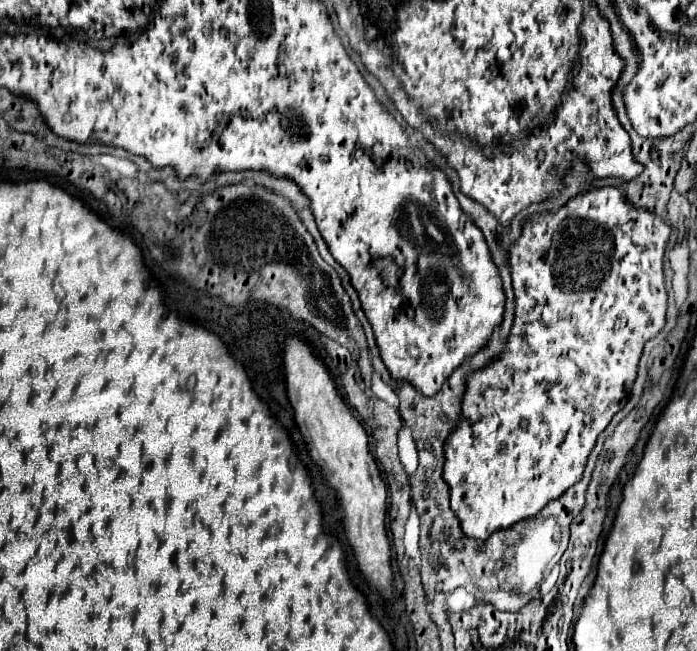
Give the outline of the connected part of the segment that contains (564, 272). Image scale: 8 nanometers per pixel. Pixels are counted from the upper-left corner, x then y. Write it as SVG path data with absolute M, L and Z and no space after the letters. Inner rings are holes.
M591 187L579 193L577 197L569 199L557 211L535 213L523 221L521 237L513 241L507 251L507 265L511 271L513 293L515 293L515 319L511 333L507 337L507 347L487 367L467 375L459 421L451 427L451 433L445 441L443 479L449 485L451 509L459 519L465 537L487 539L495 531L511 529L517 521L537 515L549 501L561 497L575 481L581 479L587 457L595 447L597 435L609 425L613 415L621 411L627 403L633 381L637 379L637 367L643 353L643 345L665 327L667 289L665 289L665 273L663 273L663 255L669 237L671 237L671 227L659 215L643 207L631 207L631 203L623 199L623 193L617 187Z

